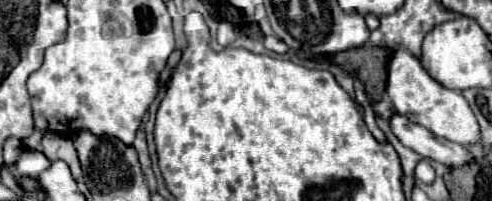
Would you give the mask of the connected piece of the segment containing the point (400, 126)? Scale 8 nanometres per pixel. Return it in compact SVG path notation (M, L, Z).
M395 115L391 119L391 127L393 127L393 133L399 137L399 141L405 147L417 151L419 155L423 155L427 159L443 163L449 169L469 165L475 161L475 155L467 147L451 143L441 137L435 137L431 131L427 131L421 125L411 123L403 115Z

